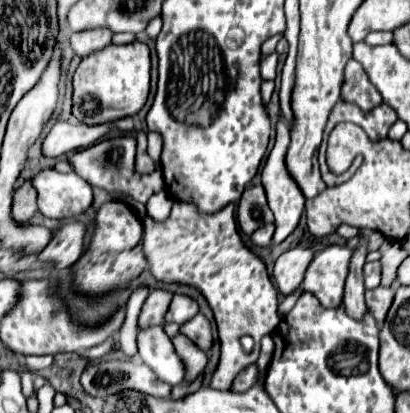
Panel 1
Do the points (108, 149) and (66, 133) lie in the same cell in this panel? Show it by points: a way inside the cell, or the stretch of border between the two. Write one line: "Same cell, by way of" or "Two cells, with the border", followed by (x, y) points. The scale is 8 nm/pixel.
Two cells, with the border (68, 156), (69, 154), (72, 154), (74, 151), (79, 151), (88, 148), (89, 146), (95, 145), (96, 143), (98, 143), (98, 141), (105, 138)

